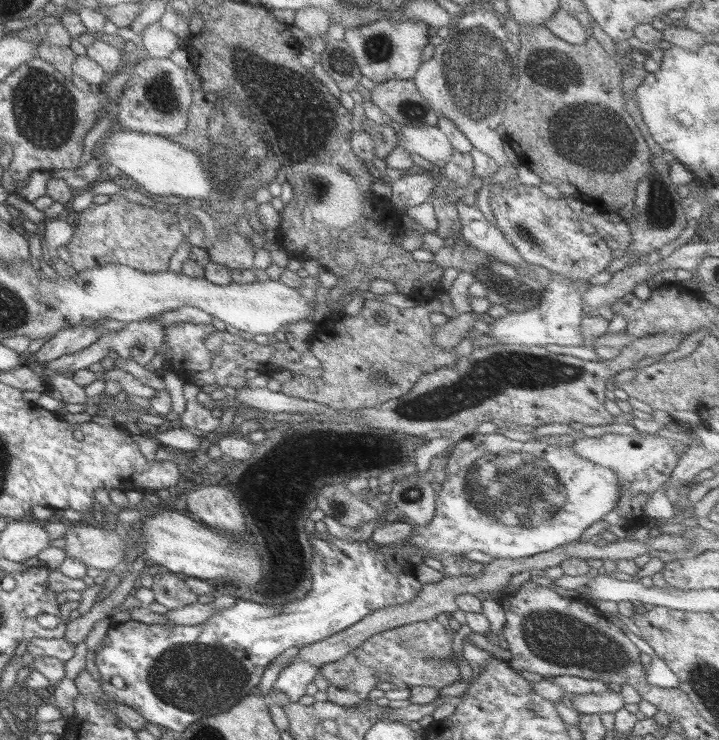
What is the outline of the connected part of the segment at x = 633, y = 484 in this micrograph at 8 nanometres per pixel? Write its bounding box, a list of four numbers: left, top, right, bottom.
[571,431,678,529]

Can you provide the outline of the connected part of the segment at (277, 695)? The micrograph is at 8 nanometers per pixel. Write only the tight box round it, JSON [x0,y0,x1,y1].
[265,662,319,708]

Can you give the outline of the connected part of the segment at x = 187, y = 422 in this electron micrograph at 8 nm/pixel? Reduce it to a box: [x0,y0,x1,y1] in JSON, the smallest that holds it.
[177,382,220,437]

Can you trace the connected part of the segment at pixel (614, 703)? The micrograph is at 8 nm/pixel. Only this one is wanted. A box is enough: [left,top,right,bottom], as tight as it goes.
[567,689,625,715]

